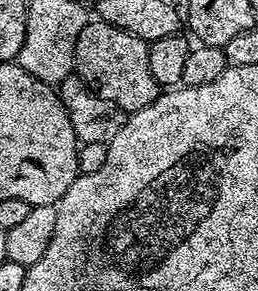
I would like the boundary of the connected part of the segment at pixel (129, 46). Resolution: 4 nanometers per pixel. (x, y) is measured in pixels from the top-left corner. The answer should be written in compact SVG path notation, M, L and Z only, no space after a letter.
M90 23L80 31L74 44L72 73L87 85L85 88L95 98L98 96L100 100L123 109L123 114L129 115L148 107L160 92L159 86L151 79L147 59L147 42L121 33L118 29L111 29L108 25Z

